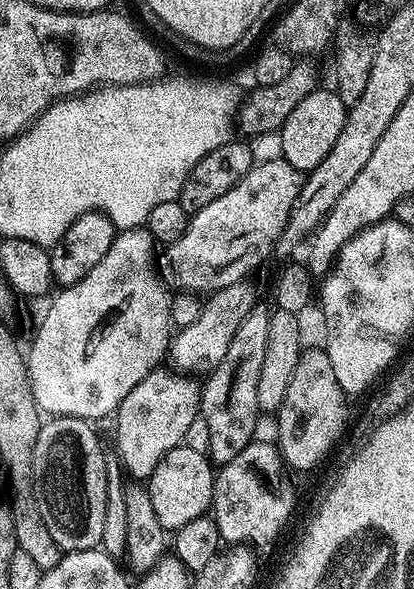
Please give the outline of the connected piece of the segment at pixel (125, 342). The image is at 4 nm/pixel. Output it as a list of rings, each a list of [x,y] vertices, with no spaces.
[[[146,227],[116,231],[105,258],[101,258],[81,282],[64,287],[50,297],[51,305],[35,332],[31,352],[29,348],[25,356],[33,398],[40,413],[51,418],[76,416],[88,422],[96,422],[102,416],[110,417],[119,411],[125,394],[164,363],[163,355],[164,358],[168,355],[173,339],[169,318],[172,293],[167,292],[155,269],[155,248],[157,241]]]

